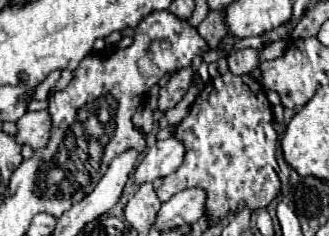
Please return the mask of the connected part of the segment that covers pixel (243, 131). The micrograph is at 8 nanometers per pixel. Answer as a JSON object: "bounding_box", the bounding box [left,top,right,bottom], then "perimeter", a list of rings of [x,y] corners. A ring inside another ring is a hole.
{"bounding_box":[156,72,280,220],"perimeter":[[[226,72],[206,82],[190,114],[180,122],[176,138],[186,144],[186,156],[174,174],[162,178],[162,186],[156,190],[162,202],[184,188],[200,186],[208,194],[206,212],[218,220],[242,208],[264,208],[280,192],[278,174],[270,164],[270,158],[276,156],[278,132],[266,92],[254,76]]]}

